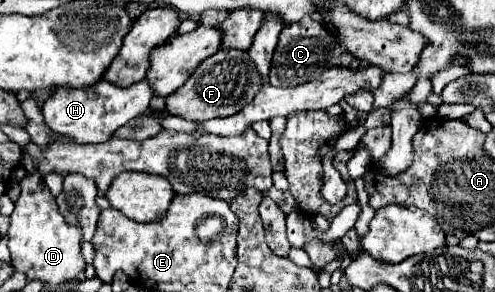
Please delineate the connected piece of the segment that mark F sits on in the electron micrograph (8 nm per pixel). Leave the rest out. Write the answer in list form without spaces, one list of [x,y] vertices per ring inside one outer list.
[[[236,48],[218,50],[210,58],[202,60],[202,64],[198,64],[194,74],[184,82],[184,86],[180,86],[174,94],[166,96],[166,108],[170,114],[194,122],[224,118],[242,110],[246,102],[252,102],[260,86],[262,86],[262,78],[256,72],[256,66],[250,60],[248,52]]]

